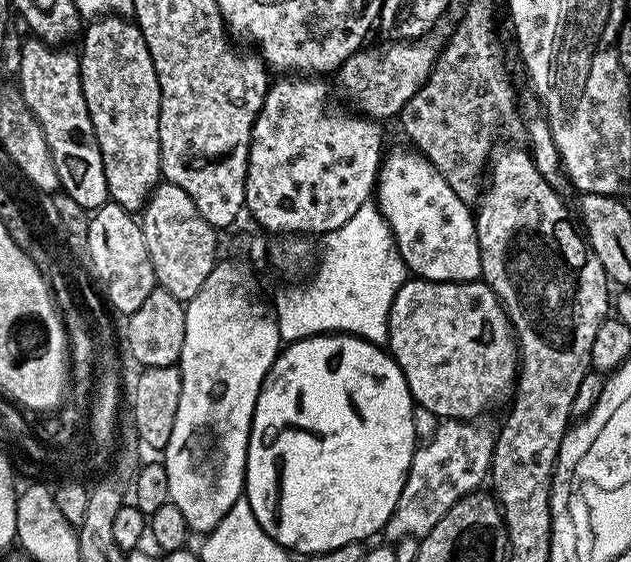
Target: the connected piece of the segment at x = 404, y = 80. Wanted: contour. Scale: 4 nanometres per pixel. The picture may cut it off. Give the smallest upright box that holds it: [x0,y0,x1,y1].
[337,20,450,123]

